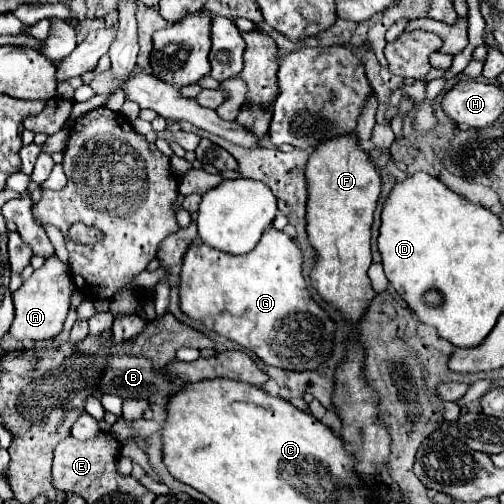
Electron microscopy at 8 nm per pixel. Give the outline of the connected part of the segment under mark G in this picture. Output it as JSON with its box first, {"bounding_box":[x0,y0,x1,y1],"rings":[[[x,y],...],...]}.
{"bounding_box":[179,227,337,371],"rings":[[[273,227],[263,233],[259,243],[247,255],[229,255],[209,245],[203,245],[201,241],[195,241],[183,257],[179,285],[181,309],[189,317],[203,321],[213,331],[253,351],[267,365],[281,367],[287,371],[315,371],[333,353],[333,333],[337,325],[311,297],[301,267],[303,251],[285,231],[277,231]]]}

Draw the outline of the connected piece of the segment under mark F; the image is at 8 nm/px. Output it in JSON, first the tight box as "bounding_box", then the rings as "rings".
{"bounding_box":[305,135,381,319],"rings":[[[355,135],[317,145],[305,169],[309,181],[307,235],[317,251],[317,265],[311,283],[319,295],[341,309],[349,319],[357,319],[373,297],[367,269],[371,265],[371,223],[381,193],[381,177],[369,163],[367,153]]]}

